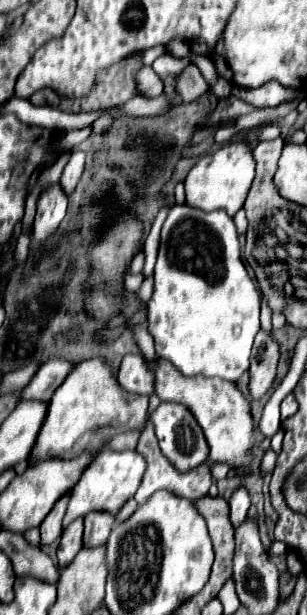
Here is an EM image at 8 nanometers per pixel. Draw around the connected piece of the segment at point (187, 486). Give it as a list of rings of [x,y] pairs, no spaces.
[[[148,423],[146,429],[142,431],[140,435],[140,441],[138,441],[138,453],[142,453],[148,461],[148,469],[144,473],[144,479],[142,479],[142,485],[138,487],[134,499],[138,505],[146,503],[148,497],[156,491],[168,491],[176,497],[184,497],[184,499],[190,499],[190,501],[196,501],[200,497],[206,497],[208,495],[208,489],[212,485],[212,479],[210,479],[210,471],[208,471],[208,465],[200,465],[200,469],[192,469],[192,473],[176,473],[176,469],[172,469],[172,465],[168,465],[168,459],[160,453],[160,447],[158,447],[158,441],[156,441],[156,435],[154,435],[154,425]]]

